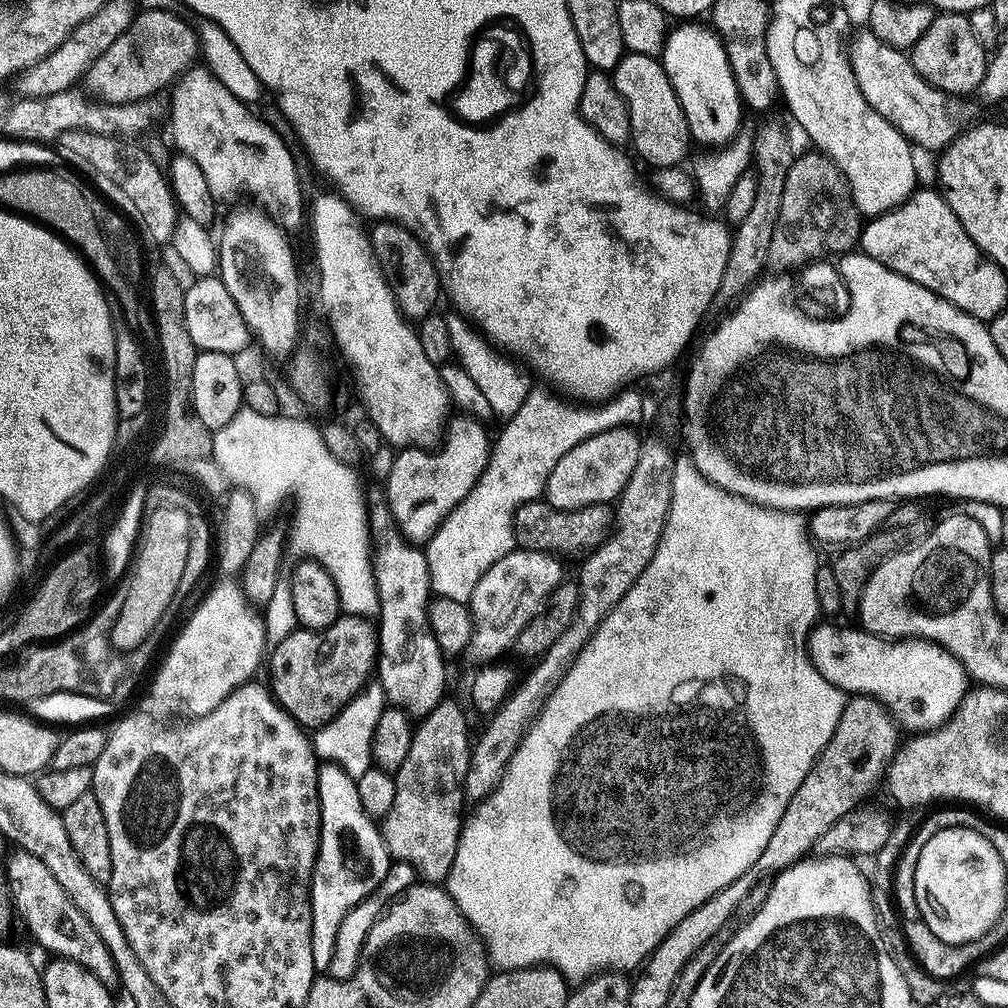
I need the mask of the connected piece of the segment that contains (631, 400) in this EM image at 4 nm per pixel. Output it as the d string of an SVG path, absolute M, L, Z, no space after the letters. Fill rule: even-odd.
M529 391L526 402L503 425L500 437L495 437L488 454L488 465L478 482L450 510L450 514L428 539L428 582L436 596L454 598L454 602L468 604L474 586L506 554L517 551L515 512L523 504L539 501L545 495L547 480L558 461L586 438L602 430L624 426L624 416L632 412L637 397L632 394L612 398L612 408L563 404L548 392Z

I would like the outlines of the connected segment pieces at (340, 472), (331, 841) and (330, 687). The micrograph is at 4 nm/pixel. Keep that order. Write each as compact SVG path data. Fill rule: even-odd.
M241 407L239 414L230 422L226 422L226 426L222 426L217 430L217 437L212 443L212 459L218 466L227 469L228 476L232 476L232 480L237 480L237 489L244 489L252 496L256 507L260 510L265 508L276 508L283 502L287 496L292 496L292 500L296 503L296 509L292 512L292 533L286 536L287 551L292 551L296 558L306 560L316 560L328 572L340 572L340 576L350 576L350 582L356 588L364 588L364 559L370 556L368 549L368 508L364 505L364 492L360 489L360 480L356 477L357 469L350 464L338 462L338 458L334 458L334 454L330 454L330 450L326 450L326 442L324 441L324 433L319 427L315 428L308 420L291 420L285 414L277 414L275 416L267 416L266 414L255 413L254 410Z
M327 762L319 765L318 794L320 795L320 826L318 829L318 847L316 865L312 871L312 933L310 950L314 954L314 966L317 970L326 970L335 952L335 938L348 911L375 891L388 874L390 857L384 845L384 837L377 821L372 820L362 810L358 799L358 786L355 779L347 776L336 764Z
M342 615L340 619L335 620L334 623L328 628L321 628L319 630L293 630L289 636L292 637L290 640L288 637L282 642L278 642L274 645L270 652L270 660L272 656L272 684L270 683L270 691L277 704L280 704L284 711L289 716L295 718L296 723L305 730L319 730L324 725L329 724L332 720L337 719L347 709L348 703L351 702L356 695L364 691L366 685L369 683L370 677L373 675L374 669L378 664L378 628L371 619L365 623L361 623L360 620L346 620Z

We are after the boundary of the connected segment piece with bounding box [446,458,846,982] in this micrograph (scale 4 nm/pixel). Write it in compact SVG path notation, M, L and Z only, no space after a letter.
M689 459L675 461L676 469L673 474L672 501L669 504L668 517L665 519L664 532L657 543L657 550L652 560L641 572L641 576L636 583L621 598L618 603L605 614L604 620L597 626L595 632L583 648L570 663L565 667L562 675L556 681L554 687L547 693L543 704L535 713L534 719L528 724L526 731L520 739L520 744L510 757L508 765L504 768L504 774L495 788L485 798L481 799L476 809L463 821L460 829L460 841L458 850L454 854L454 866L451 874L448 875L446 887L458 910L468 919L476 935L484 943L484 950L488 954L489 961L497 969L511 970L514 968L535 968L537 966L547 966L557 968L565 978L572 982L583 982L601 972L609 970L629 970L628 968L639 969L644 964L647 957L659 946L678 922L682 921L695 907L700 907L712 895L718 894L724 887L733 887L735 880L743 872L748 872L752 867L760 864L759 855L766 848L770 841L770 836L778 826L779 819L782 818L787 804L793 798L798 786L802 785L806 774L810 774L812 765L817 756L823 752L823 748L830 742L831 735L834 734L838 720L842 716L845 706L845 693L831 685L826 678L815 669L807 654L808 633L817 623L820 612L818 597L815 594L815 572L818 567L816 560L817 545L810 539L810 524L799 511L789 510L786 507L773 507L767 503L751 504L749 497L744 494L737 494L727 488L720 487L717 483L709 483L707 477L697 468L696 464Z

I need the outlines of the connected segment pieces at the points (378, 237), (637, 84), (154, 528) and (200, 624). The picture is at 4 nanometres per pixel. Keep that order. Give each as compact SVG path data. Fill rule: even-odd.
M376 222L370 228L370 239L372 242L372 254L376 258L376 263L380 269L381 276L388 282L388 287L392 289L392 297L396 299L396 305L400 307L400 312L409 321L419 322L433 311L436 299L442 296L442 285L440 283L440 273L437 272L435 263L428 254L419 236L412 232L407 226L395 222Z
M628 52L632 60L624 55L618 62L618 66L611 73L612 81L616 84L618 94L622 94L622 98L628 107L630 114L630 137L631 147L636 147L636 152L645 160L646 163L652 164L653 169L658 168L675 168L672 163L675 160L677 165L683 165L685 160L680 157L680 152L688 152L684 149L684 125L686 122L686 114L680 116L682 106L676 108L676 103L680 101L678 94L674 90L674 86L668 88L671 84L670 78L664 80L667 76L666 70L660 72L663 64L656 68L661 61L657 60L655 64L652 62L655 56L649 56L644 60L646 54L634 54Z
M158 509L145 515L130 571L123 585L126 599L122 601L122 610L112 624L110 639L117 652L132 653L158 626L160 617L175 598L175 591L178 590L182 572L186 567L189 545L190 528L185 517L176 515L171 509Z
M224 578L224 581L193 610L188 625L181 630L180 637L173 642L172 649L169 650L168 657L165 658L164 665L156 676L157 690L181 700L192 711L193 717L206 715L235 688L249 683L255 677L252 675L260 668L260 659L263 656L265 659L266 656L264 623L257 615L254 616L250 608L252 606L247 603L241 585L237 581L235 584L234 581L236 580L232 578Z

